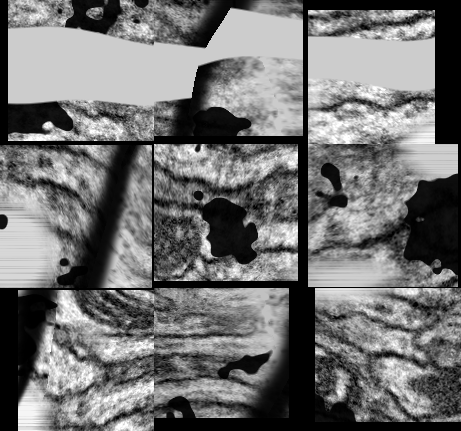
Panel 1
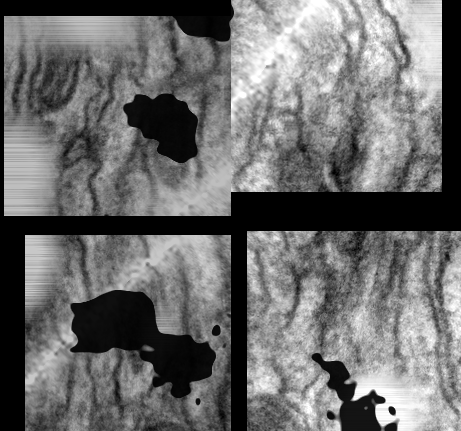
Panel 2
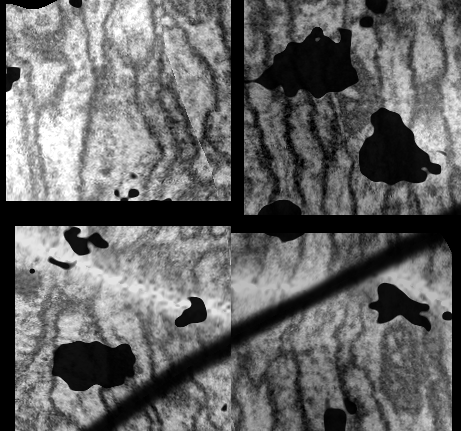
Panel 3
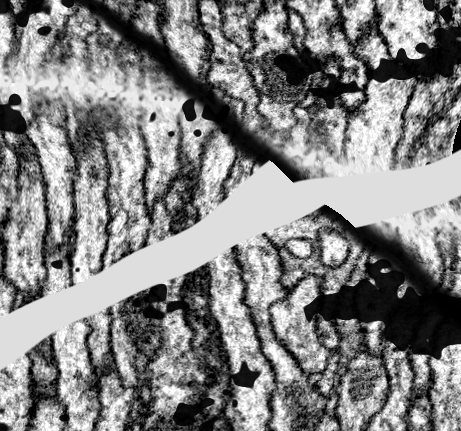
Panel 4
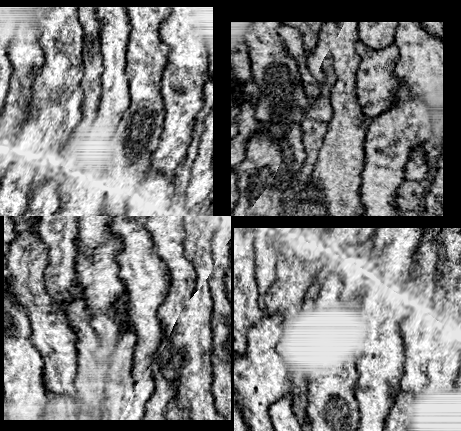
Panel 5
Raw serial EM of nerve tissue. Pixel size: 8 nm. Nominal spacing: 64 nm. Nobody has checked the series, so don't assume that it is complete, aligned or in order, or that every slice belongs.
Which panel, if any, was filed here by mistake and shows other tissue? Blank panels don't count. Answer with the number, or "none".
none

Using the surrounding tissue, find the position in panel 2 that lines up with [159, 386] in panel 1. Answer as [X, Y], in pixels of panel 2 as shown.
[160, 289]

